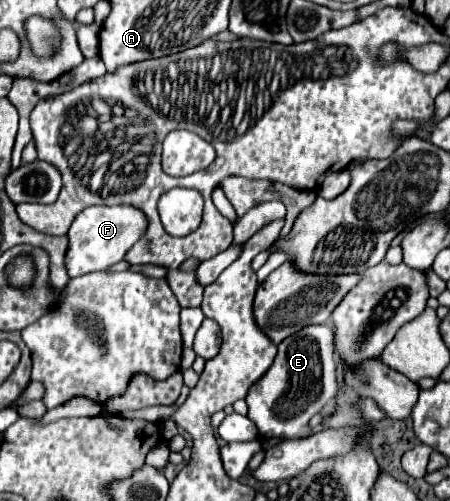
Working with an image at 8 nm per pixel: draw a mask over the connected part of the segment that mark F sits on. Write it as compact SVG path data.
M97 206L85 208L69 228L69 246L65 252L65 268L67 276L75 278L87 272L105 270L107 266L119 262L125 252L141 238L145 232L145 216L137 212L137 208L129 206Z

